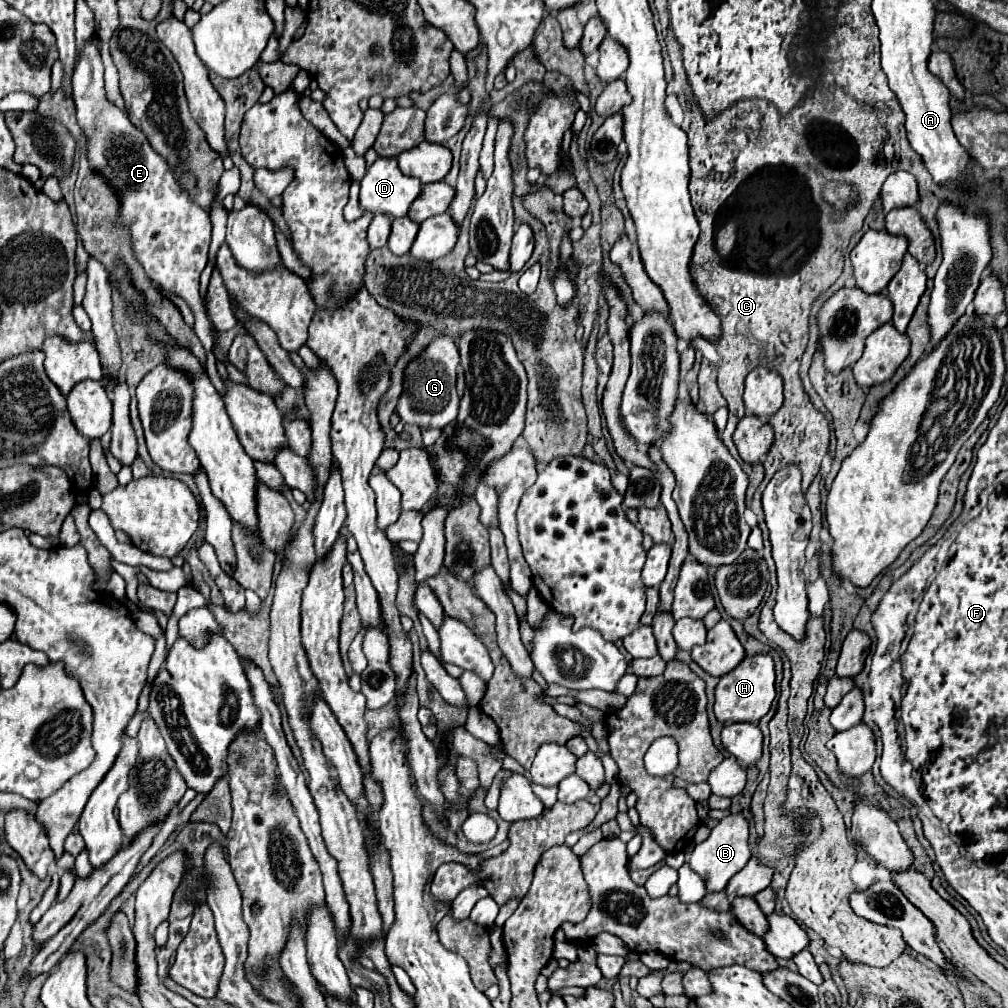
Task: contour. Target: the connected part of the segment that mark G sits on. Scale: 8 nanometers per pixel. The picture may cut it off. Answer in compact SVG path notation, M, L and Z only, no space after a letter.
M439 334L431 340L431 344L417 356L413 358L403 376L403 392L397 402L397 416L405 424L413 426L423 426L423 428L443 428L449 422L455 420L457 408L459 408L459 396L455 390L455 380L457 380L457 366L459 366L459 350L451 336Z

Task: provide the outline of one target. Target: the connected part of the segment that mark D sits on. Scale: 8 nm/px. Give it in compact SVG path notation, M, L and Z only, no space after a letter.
M377 158L361 180L359 204L373 214L407 216L411 202L421 194L421 182L401 174L397 158Z

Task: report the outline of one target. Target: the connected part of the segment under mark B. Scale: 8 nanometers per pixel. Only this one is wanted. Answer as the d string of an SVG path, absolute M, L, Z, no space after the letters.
M729 814L719 820L719 824L711 830L709 838L695 846L689 856L689 868L695 870L707 882L709 892L725 890L731 876L735 876L751 858L749 850L749 822L743 814Z

